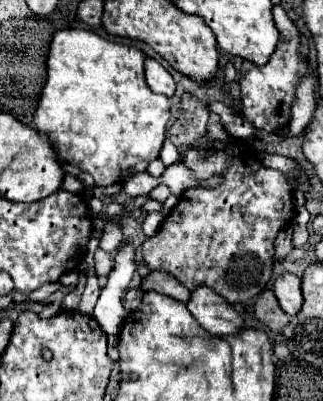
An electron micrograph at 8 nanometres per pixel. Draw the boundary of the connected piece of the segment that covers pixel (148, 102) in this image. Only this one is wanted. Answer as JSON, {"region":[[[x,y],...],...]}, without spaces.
{"region":[[[60,29],[54,33],[50,43],[46,83],[34,113],[34,125],[38,131],[50,137],[56,153],[66,163],[88,171],[94,177],[96,185],[108,187],[146,171],[148,163],[158,159],[162,151],[166,127],[170,121],[170,103],[166,97],[150,91],[144,73],[144,61],[144,51],[108,41],[88,29]]]}

